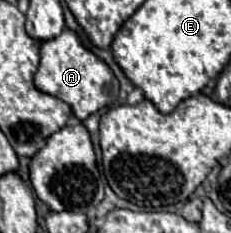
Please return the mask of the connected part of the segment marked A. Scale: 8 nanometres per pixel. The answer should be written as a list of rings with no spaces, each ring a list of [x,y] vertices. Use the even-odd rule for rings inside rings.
[[[64,29],[58,37],[42,43],[40,67],[34,75],[34,85],[44,93],[66,101],[72,107],[74,117],[78,117],[80,121],[84,121],[98,109],[112,105],[118,97],[118,79],[114,77],[112,69],[90,49],[86,49],[78,33],[72,29]]]

